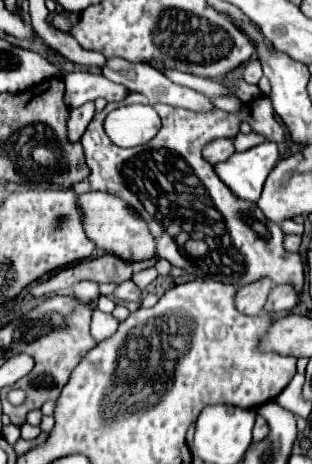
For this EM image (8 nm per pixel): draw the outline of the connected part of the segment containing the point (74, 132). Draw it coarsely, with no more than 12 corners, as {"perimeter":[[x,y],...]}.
{"perimeter":[[85,103],[69,113],[67,135],[71,143],[81,141],[95,105]]}

